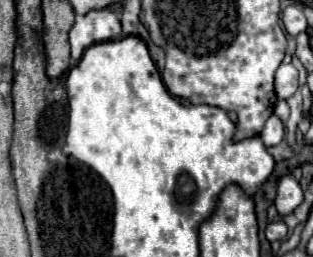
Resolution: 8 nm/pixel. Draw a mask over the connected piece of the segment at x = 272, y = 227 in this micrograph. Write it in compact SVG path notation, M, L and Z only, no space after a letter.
M273 221L267 225L265 235L269 241L283 241L287 237L287 225L283 221Z

